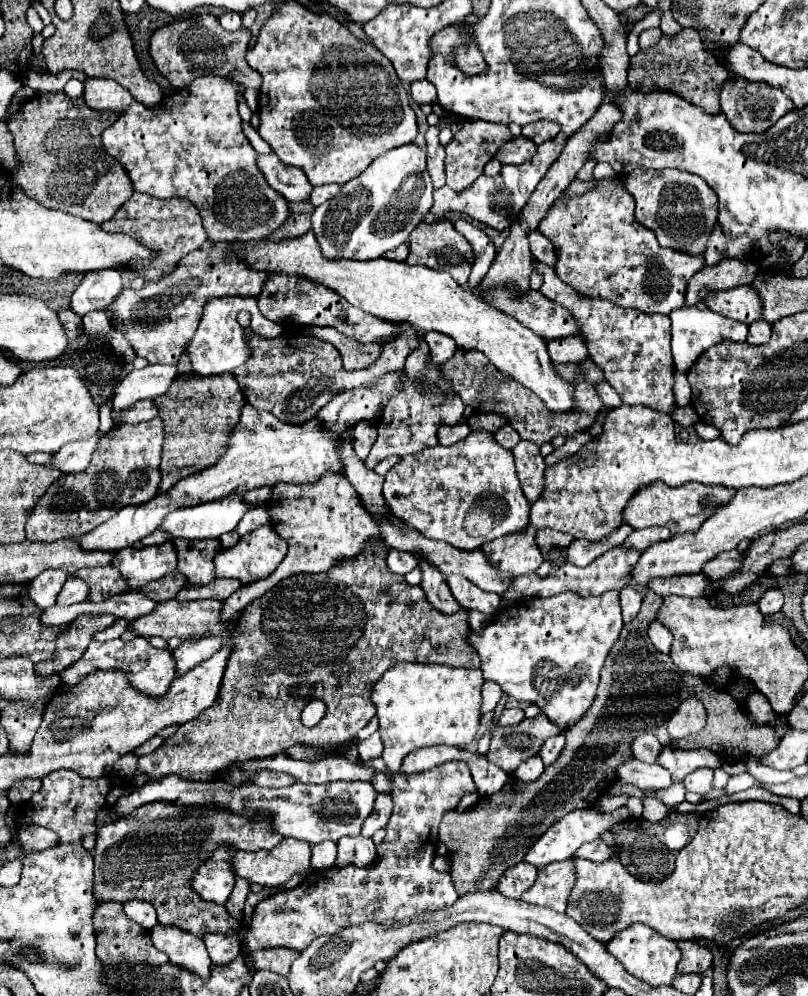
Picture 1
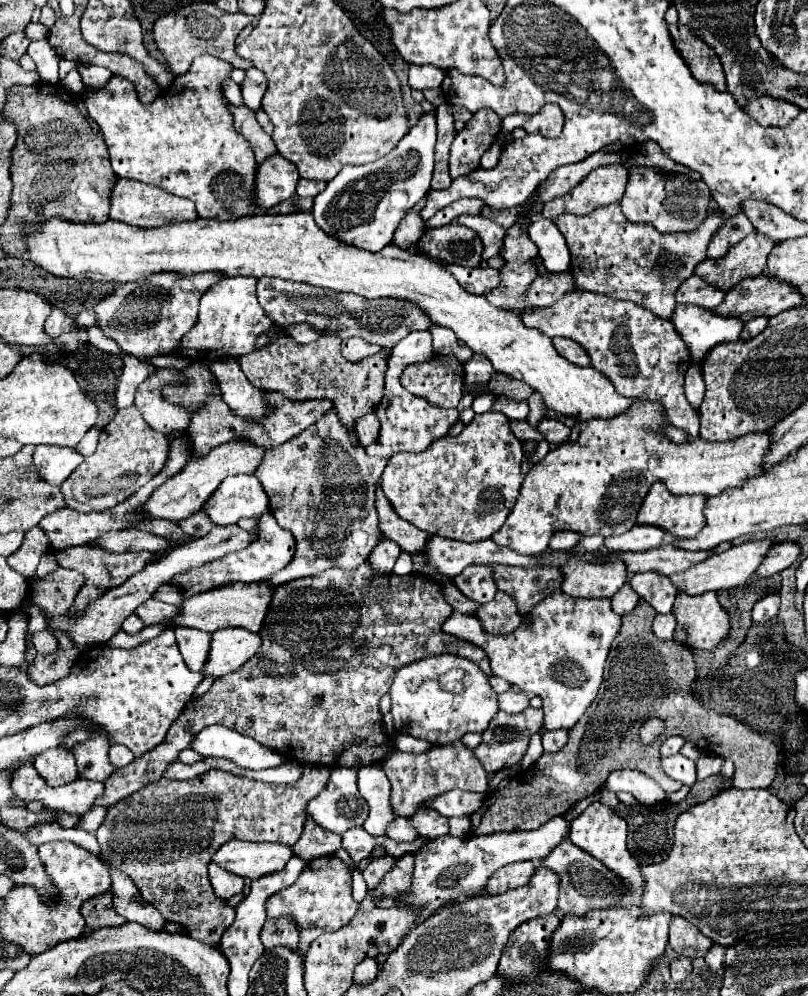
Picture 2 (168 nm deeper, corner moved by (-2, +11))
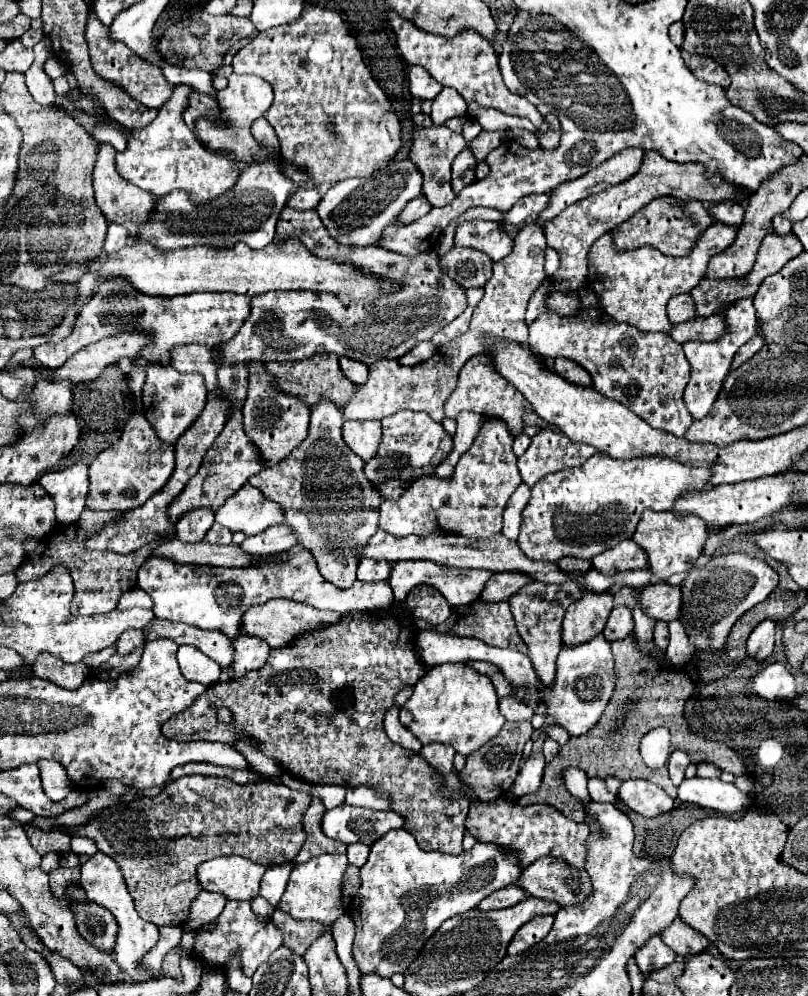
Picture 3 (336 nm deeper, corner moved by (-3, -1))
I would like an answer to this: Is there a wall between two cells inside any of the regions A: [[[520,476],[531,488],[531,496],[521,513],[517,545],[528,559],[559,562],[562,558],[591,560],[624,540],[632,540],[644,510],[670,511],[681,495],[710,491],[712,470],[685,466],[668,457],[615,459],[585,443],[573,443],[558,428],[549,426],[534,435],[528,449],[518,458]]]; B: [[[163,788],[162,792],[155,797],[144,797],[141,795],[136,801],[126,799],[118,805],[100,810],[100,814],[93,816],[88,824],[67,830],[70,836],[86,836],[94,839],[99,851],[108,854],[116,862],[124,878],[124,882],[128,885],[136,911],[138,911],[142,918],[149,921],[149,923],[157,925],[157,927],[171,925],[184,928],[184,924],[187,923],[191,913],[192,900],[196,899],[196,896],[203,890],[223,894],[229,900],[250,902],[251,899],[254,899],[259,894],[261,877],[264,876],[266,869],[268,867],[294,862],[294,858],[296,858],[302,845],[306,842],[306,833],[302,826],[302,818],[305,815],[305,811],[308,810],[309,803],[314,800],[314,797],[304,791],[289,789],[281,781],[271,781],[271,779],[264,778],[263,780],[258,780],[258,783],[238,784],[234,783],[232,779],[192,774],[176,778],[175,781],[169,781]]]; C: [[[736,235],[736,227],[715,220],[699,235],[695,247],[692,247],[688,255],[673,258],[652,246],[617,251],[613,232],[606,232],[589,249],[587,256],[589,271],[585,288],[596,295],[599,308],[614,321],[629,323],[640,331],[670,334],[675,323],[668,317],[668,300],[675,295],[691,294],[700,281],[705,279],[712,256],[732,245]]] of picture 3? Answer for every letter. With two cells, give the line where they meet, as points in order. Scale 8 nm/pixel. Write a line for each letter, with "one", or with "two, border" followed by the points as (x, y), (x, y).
A: two, border (597, 451), (577, 466), (565, 466), (562, 469), (544, 475), (531, 488)
B: two, border (267, 867), (236, 853), (215, 856), (205, 860), (196, 869), (196, 880), (203, 889)
C: one

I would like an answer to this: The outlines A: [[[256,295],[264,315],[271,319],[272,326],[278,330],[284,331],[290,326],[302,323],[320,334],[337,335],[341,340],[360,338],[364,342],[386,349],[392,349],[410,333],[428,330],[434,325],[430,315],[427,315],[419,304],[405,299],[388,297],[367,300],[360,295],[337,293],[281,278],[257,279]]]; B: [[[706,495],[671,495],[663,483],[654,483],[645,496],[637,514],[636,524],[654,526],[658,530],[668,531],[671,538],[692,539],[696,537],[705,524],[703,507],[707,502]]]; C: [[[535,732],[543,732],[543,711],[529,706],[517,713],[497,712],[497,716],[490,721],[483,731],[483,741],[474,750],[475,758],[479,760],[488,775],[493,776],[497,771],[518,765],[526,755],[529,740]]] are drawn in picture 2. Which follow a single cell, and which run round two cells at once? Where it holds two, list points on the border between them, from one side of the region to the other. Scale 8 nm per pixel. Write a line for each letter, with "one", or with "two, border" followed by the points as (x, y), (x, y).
A: one
B: one
C: one

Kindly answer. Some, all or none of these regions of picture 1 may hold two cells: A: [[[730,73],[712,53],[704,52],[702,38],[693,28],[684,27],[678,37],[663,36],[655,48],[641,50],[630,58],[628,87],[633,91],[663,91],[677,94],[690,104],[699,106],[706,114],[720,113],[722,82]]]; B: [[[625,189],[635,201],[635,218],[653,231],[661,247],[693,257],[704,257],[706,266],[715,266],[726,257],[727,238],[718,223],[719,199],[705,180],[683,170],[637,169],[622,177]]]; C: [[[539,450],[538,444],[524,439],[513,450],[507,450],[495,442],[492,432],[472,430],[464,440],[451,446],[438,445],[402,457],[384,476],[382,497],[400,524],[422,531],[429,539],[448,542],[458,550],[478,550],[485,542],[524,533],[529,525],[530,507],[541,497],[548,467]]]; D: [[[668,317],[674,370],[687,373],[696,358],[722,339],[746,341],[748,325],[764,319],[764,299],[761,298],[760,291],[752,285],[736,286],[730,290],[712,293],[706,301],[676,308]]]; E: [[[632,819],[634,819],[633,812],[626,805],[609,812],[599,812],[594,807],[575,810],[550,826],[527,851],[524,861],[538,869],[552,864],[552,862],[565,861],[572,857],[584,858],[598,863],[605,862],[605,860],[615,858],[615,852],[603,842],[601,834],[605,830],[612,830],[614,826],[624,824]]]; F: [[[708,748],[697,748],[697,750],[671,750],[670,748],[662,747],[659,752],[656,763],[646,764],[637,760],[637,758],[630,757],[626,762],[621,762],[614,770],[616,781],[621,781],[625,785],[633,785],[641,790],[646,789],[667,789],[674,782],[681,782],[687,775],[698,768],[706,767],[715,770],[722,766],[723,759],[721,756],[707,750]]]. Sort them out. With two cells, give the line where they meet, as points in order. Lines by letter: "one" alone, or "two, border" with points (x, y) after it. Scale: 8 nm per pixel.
A: one
B: two, border (717, 226), (708, 236), (703, 255)
C: two, border (513, 450), (516, 477), (524, 496), (531, 503)
D: two, border (705, 301), (709, 307), (718, 313), (722, 313), (747, 325)
E: two, border (600, 839), (597, 838), (585, 842), (574, 853), (574, 856)
F: two, border (655, 763), (661, 765), (668, 772), (672, 782)

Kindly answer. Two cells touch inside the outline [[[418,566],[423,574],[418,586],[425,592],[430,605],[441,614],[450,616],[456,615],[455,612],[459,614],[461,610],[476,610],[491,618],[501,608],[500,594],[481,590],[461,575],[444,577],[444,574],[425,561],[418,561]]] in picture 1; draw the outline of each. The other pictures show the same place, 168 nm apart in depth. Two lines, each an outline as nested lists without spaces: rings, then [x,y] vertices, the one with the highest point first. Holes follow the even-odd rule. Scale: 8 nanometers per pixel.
[[[418,561],[418,566],[422,571],[421,589],[425,592],[427,600],[430,605],[434,606],[434,609],[446,614],[446,616],[459,614],[462,610],[462,606],[455,600],[451,589],[446,581],[446,577],[441,572],[431,565],[428,565],[425,561]]]
[[[453,574],[446,577],[451,594],[462,606],[463,611],[476,610],[490,618],[498,612],[502,603],[501,595],[495,592],[487,592],[475,586],[468,578]]]

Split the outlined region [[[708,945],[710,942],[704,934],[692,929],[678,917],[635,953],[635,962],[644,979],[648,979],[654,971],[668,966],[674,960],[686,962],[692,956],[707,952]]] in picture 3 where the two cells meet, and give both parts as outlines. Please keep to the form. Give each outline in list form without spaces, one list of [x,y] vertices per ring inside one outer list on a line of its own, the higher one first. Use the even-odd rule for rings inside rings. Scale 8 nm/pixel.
[[[680,917],[672,921],[668,928],[664,928],[659,936],[683,962],[688,961],[692,956],[707,952],[708,945],[710,945],[704,934],[689,927]]]
[[[659,935],[652,936],[648,942],[644,944],[635,953],[635,962],[642,973],[644,979],[648,979],[650,974],[657,969],[668,966],[674,960],[677,960],[676,953],[664,944]]]

